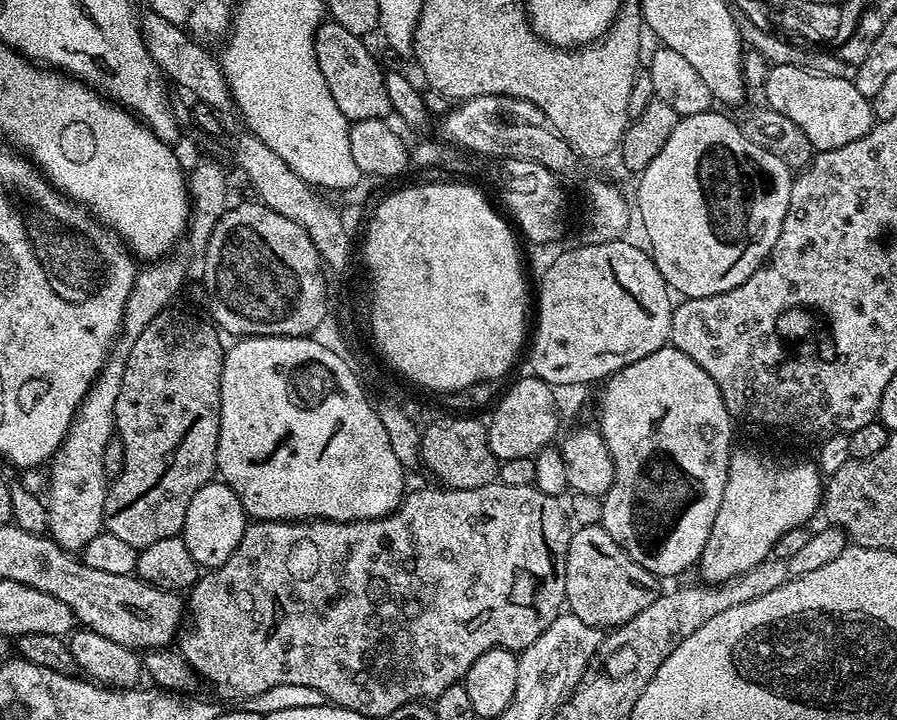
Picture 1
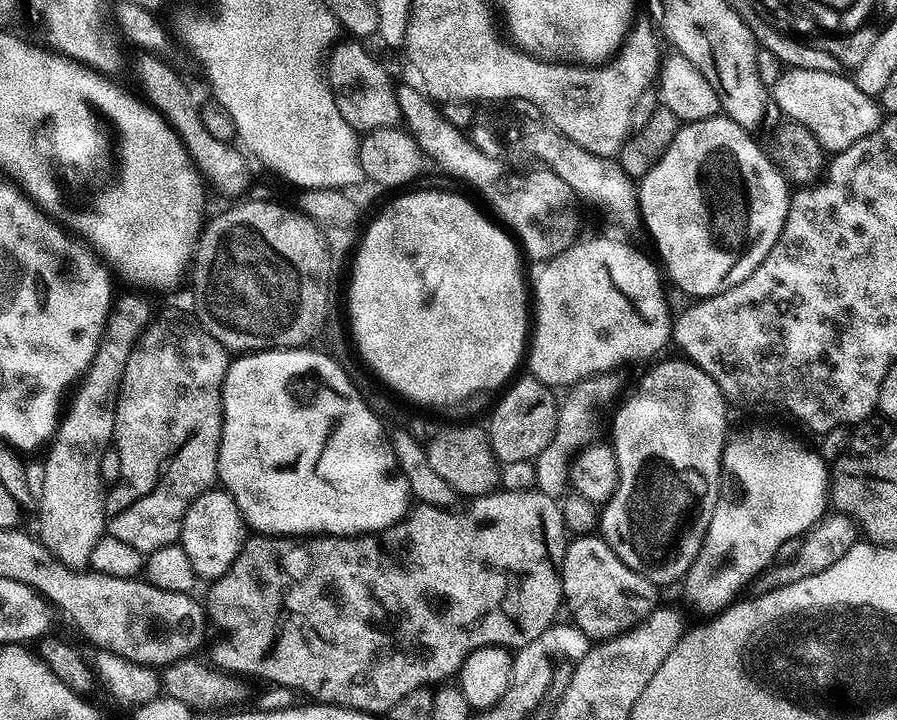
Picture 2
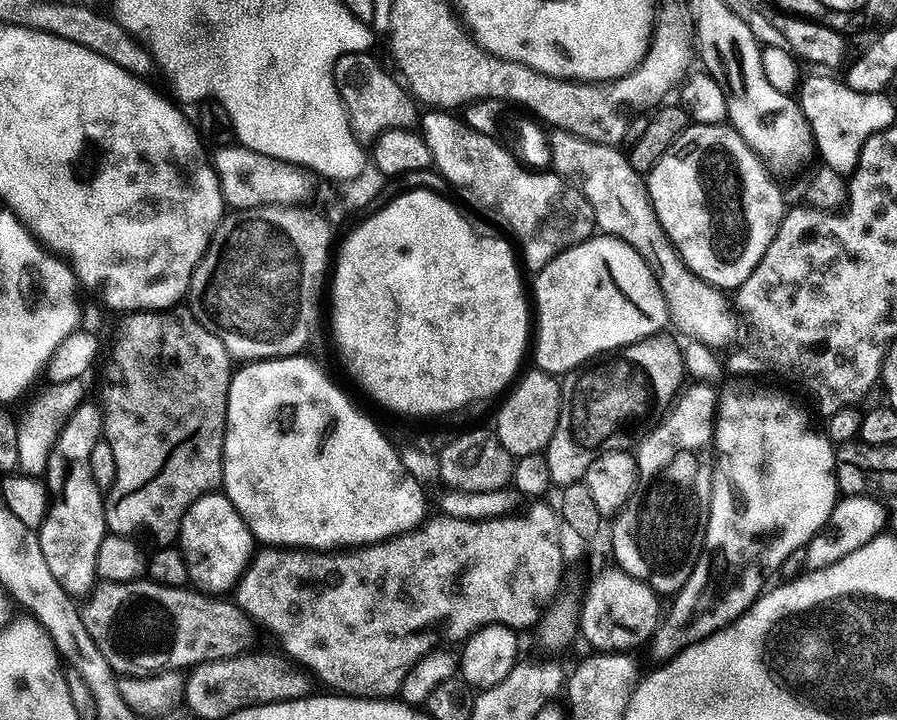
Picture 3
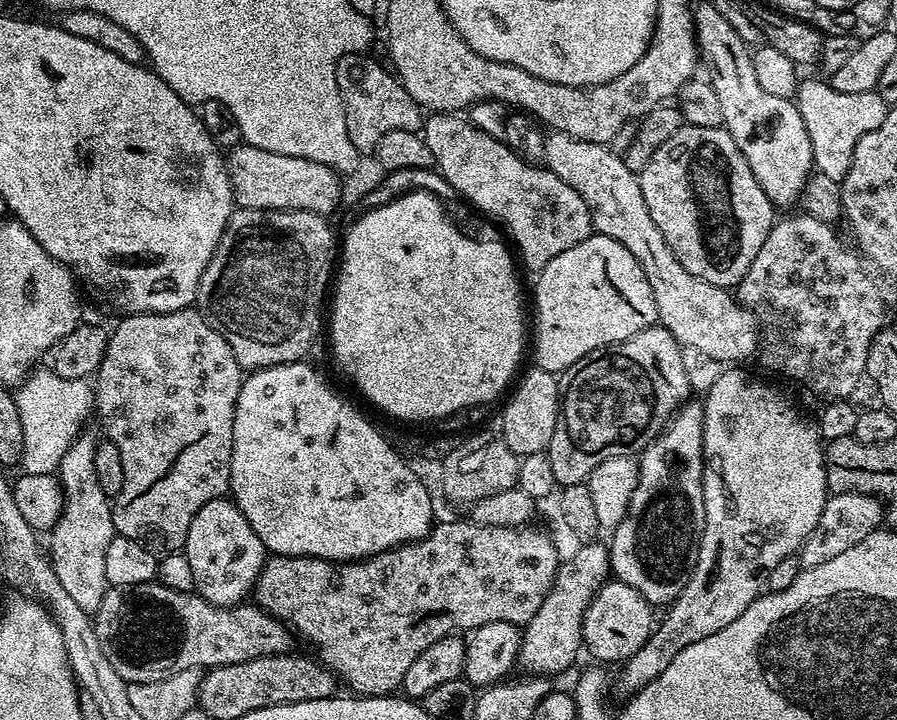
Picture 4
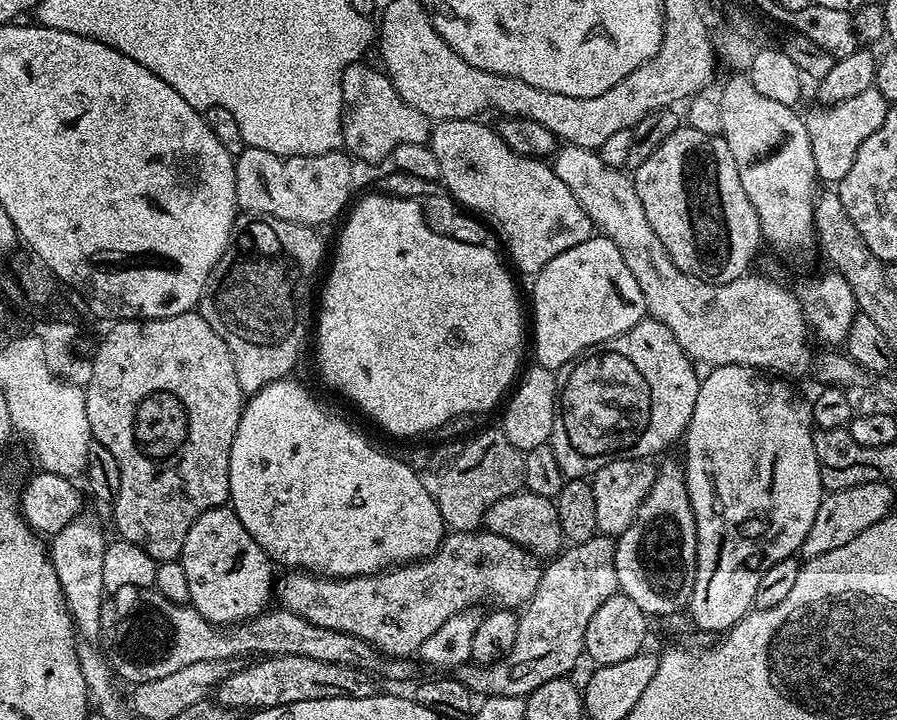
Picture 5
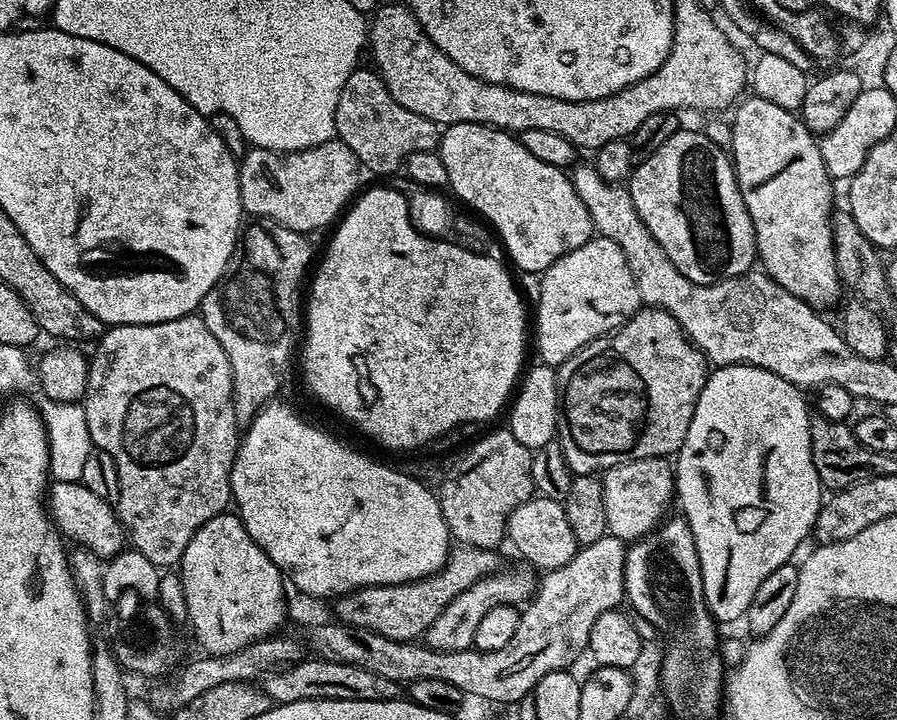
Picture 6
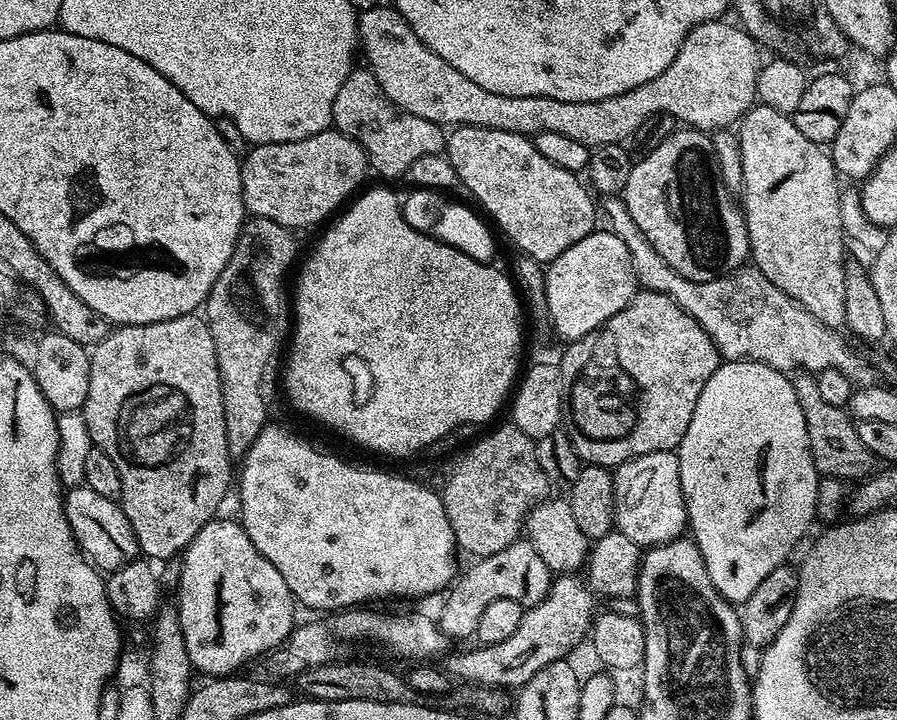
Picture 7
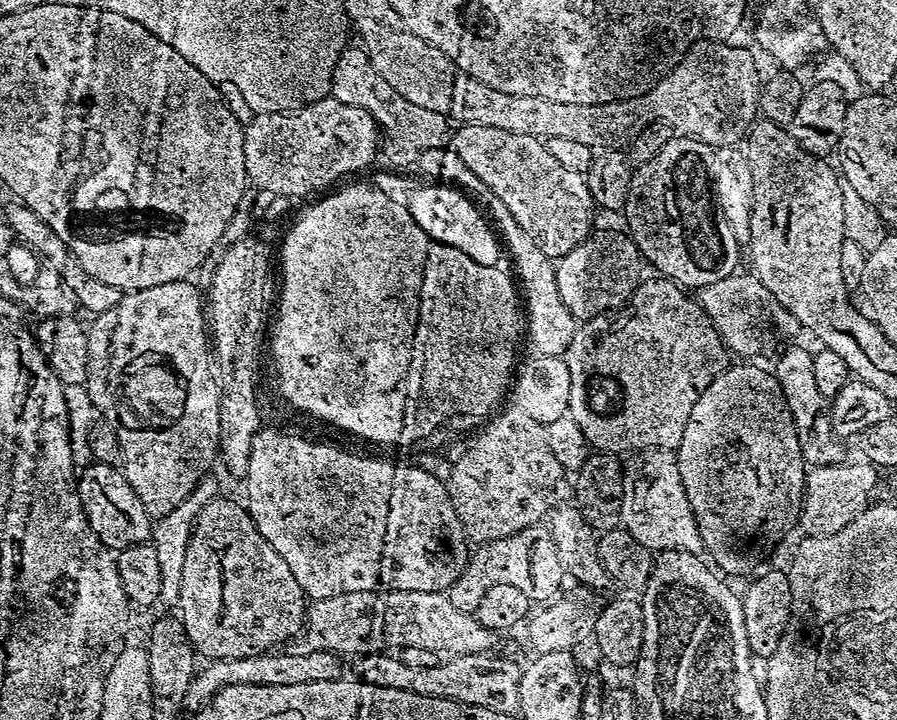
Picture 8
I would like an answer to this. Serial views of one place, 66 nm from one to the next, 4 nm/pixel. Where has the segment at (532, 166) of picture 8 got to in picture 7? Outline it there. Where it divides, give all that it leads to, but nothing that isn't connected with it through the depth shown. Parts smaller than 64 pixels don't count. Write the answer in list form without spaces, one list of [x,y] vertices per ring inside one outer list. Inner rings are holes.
[[[456,126],[447,133],[446,136],[446,159],[452,164],[453,170],[456,172],[456,179],[459,187],[464,187],[486,211],[492,215],[491,223],[497,228],[500,227],[504,231],[504,236],[520,251],[527,259],[537,262],[551,262],[557,260],[567,248],[570,248],[582,242],[582,238],[586,238],[594,230],[592,224],[596,220],[596,208],[592,205],[593,193],[586,187],[585,181],[581,179],[575,172],[562,170],[561,167],[554,166],[552,162],[546,158],[542,158],[542,154],[538,154],[535,143],[527,136],[519,136],[516,132],[503,132],[502,130],[494,130],[493,128],[470,128],[467,126]]]

